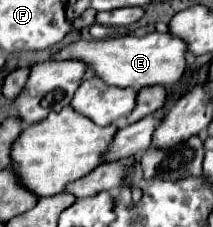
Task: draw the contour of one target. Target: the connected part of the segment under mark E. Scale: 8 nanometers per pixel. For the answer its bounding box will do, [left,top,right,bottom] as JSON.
[54,33,188,87]

